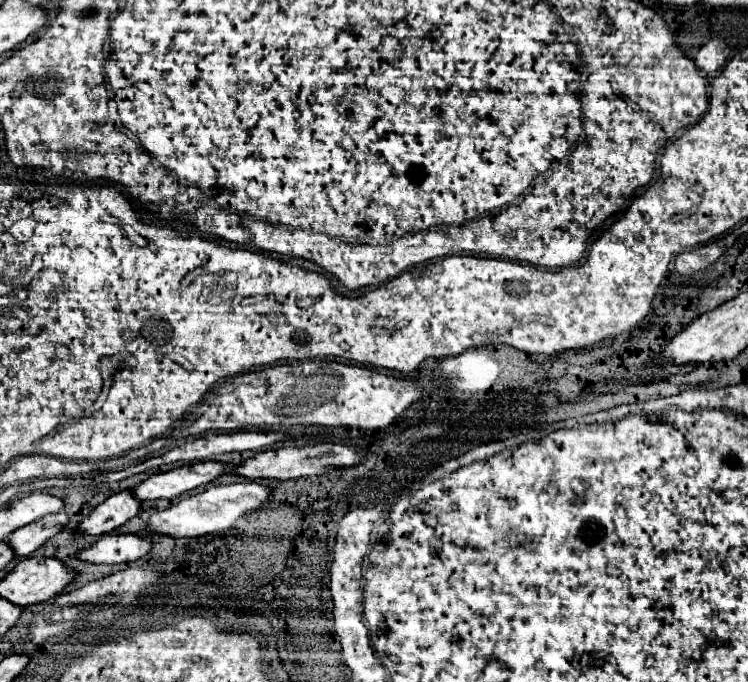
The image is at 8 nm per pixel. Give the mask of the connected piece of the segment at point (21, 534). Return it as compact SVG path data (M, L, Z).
M56 513L56 515L42 517L40 521L34 521L32 525L24 525L24 527L16 529L8 537L8 545L12 547L12 551L18 557L28 557L38 547L42 547L42 543L46 543L50 537L54 537L58 531L62 531L62 527L66 523L68 523L66 513Z

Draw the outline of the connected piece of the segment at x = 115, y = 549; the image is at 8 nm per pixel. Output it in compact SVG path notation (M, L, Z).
M104 535L100 541L80 549L76 557L80 561L96 563L96 565L112 565L112 563L130 563L144 557L150 551L148 537L138 535Z

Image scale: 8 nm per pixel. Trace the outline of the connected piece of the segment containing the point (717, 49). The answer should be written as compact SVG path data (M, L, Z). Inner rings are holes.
M712 39L700 47L696 55L696 65L704 73L714 73L724 67L724 63L728 61L728 55L730 55L730 49L722 41Z

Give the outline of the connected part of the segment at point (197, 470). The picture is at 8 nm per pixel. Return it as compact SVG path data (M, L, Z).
M200 461L182 465L158 475L148 477L138 487L132 489L132 495L138 501L154 501L154 499L174 499L186 491L202 487L214 481L226 467L222 463Z

